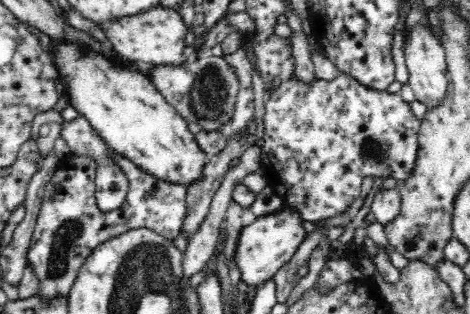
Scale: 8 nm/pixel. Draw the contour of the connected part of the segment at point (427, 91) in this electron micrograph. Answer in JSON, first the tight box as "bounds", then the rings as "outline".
{"bounds":[404,23,448,110],"outline":[[[423,23],[416,24],[405,35],[404,56],[405,64],[409,72],[408,84],[411,86],[415,99],[422,102],[429,110],[438,108],[448,98],[448,62],[444,46],[437,41],[430,28],[425,28]]]}

